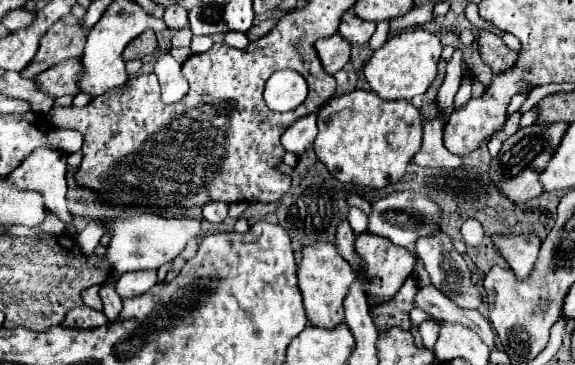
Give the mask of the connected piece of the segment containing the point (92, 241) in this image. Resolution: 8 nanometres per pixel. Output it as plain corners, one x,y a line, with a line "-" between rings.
84,222
76,236
81,251
87,255
93,254
104,233
104,227
97,225
95,222

